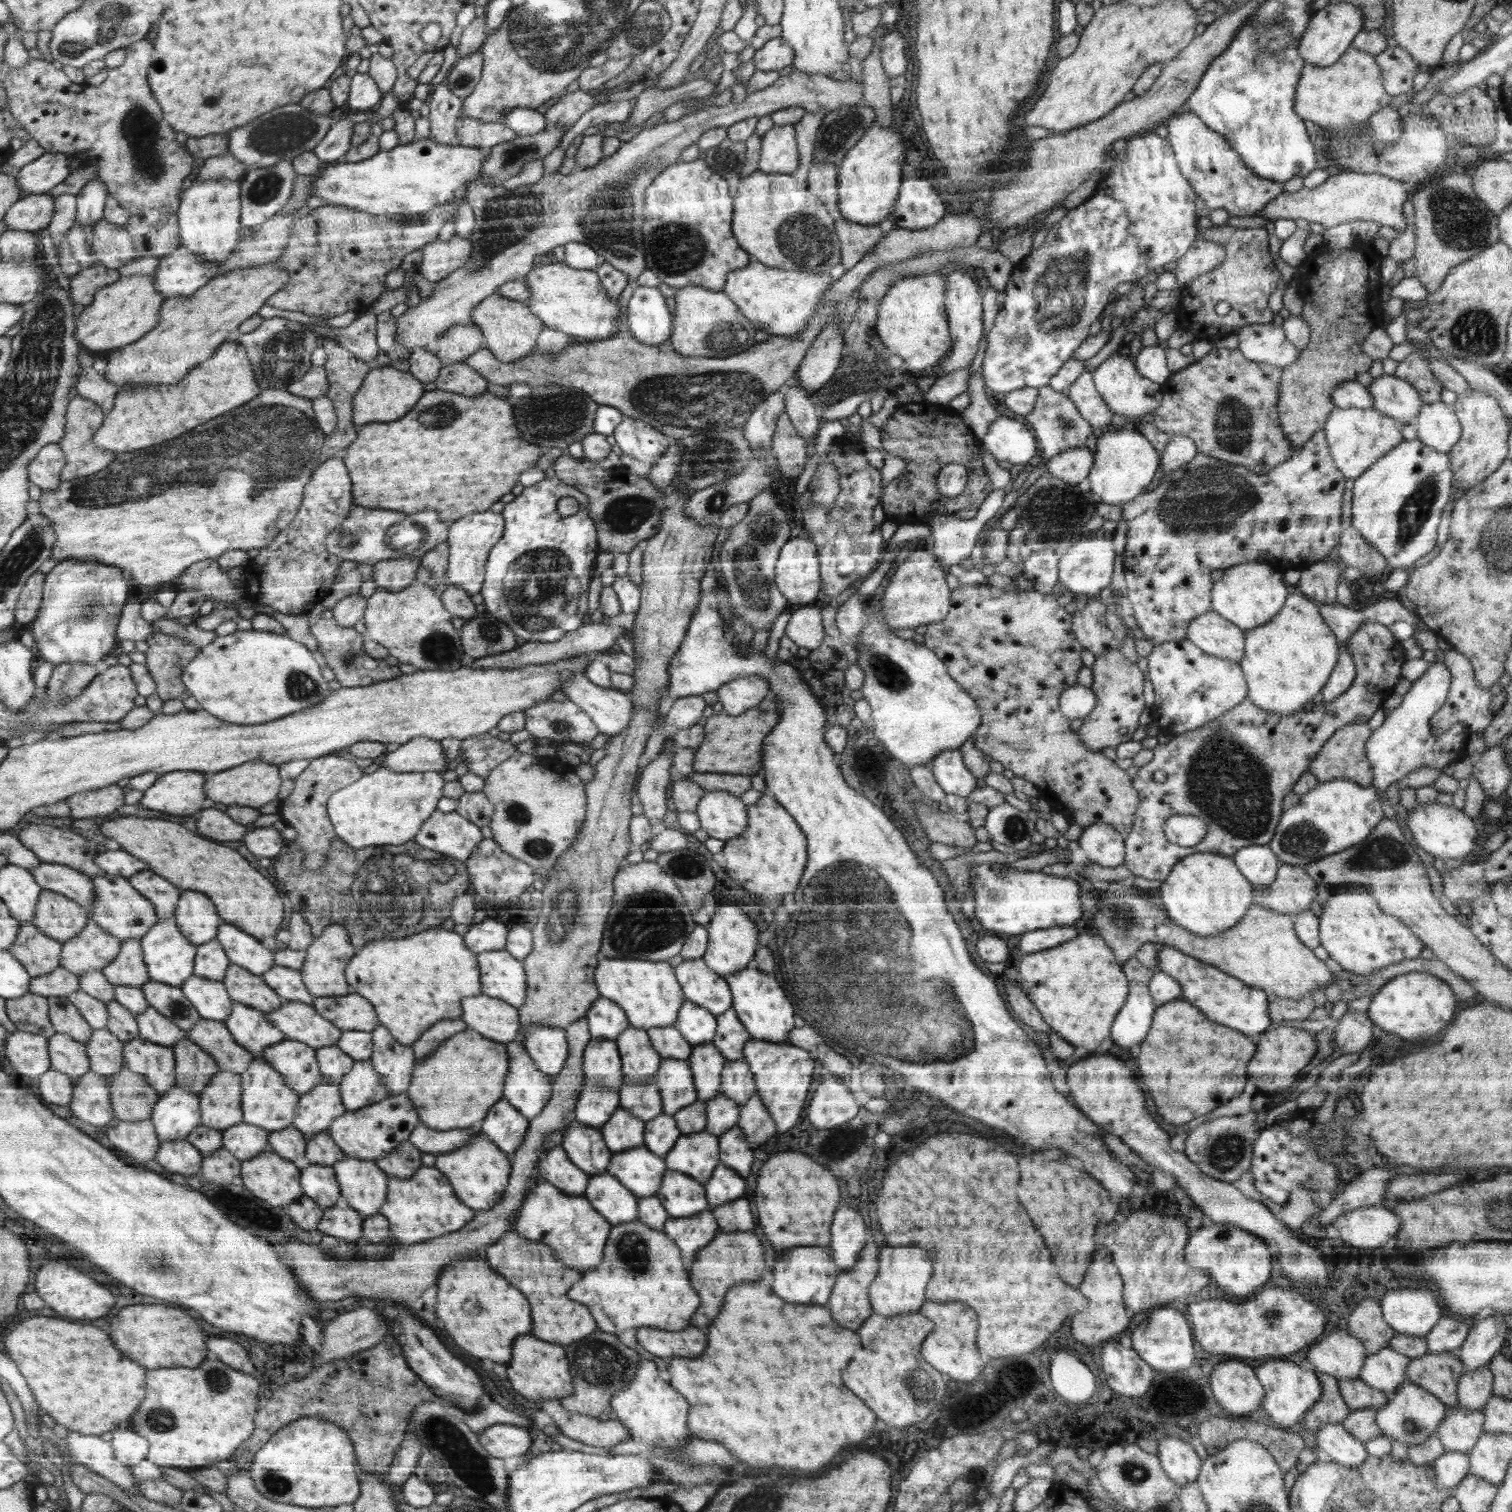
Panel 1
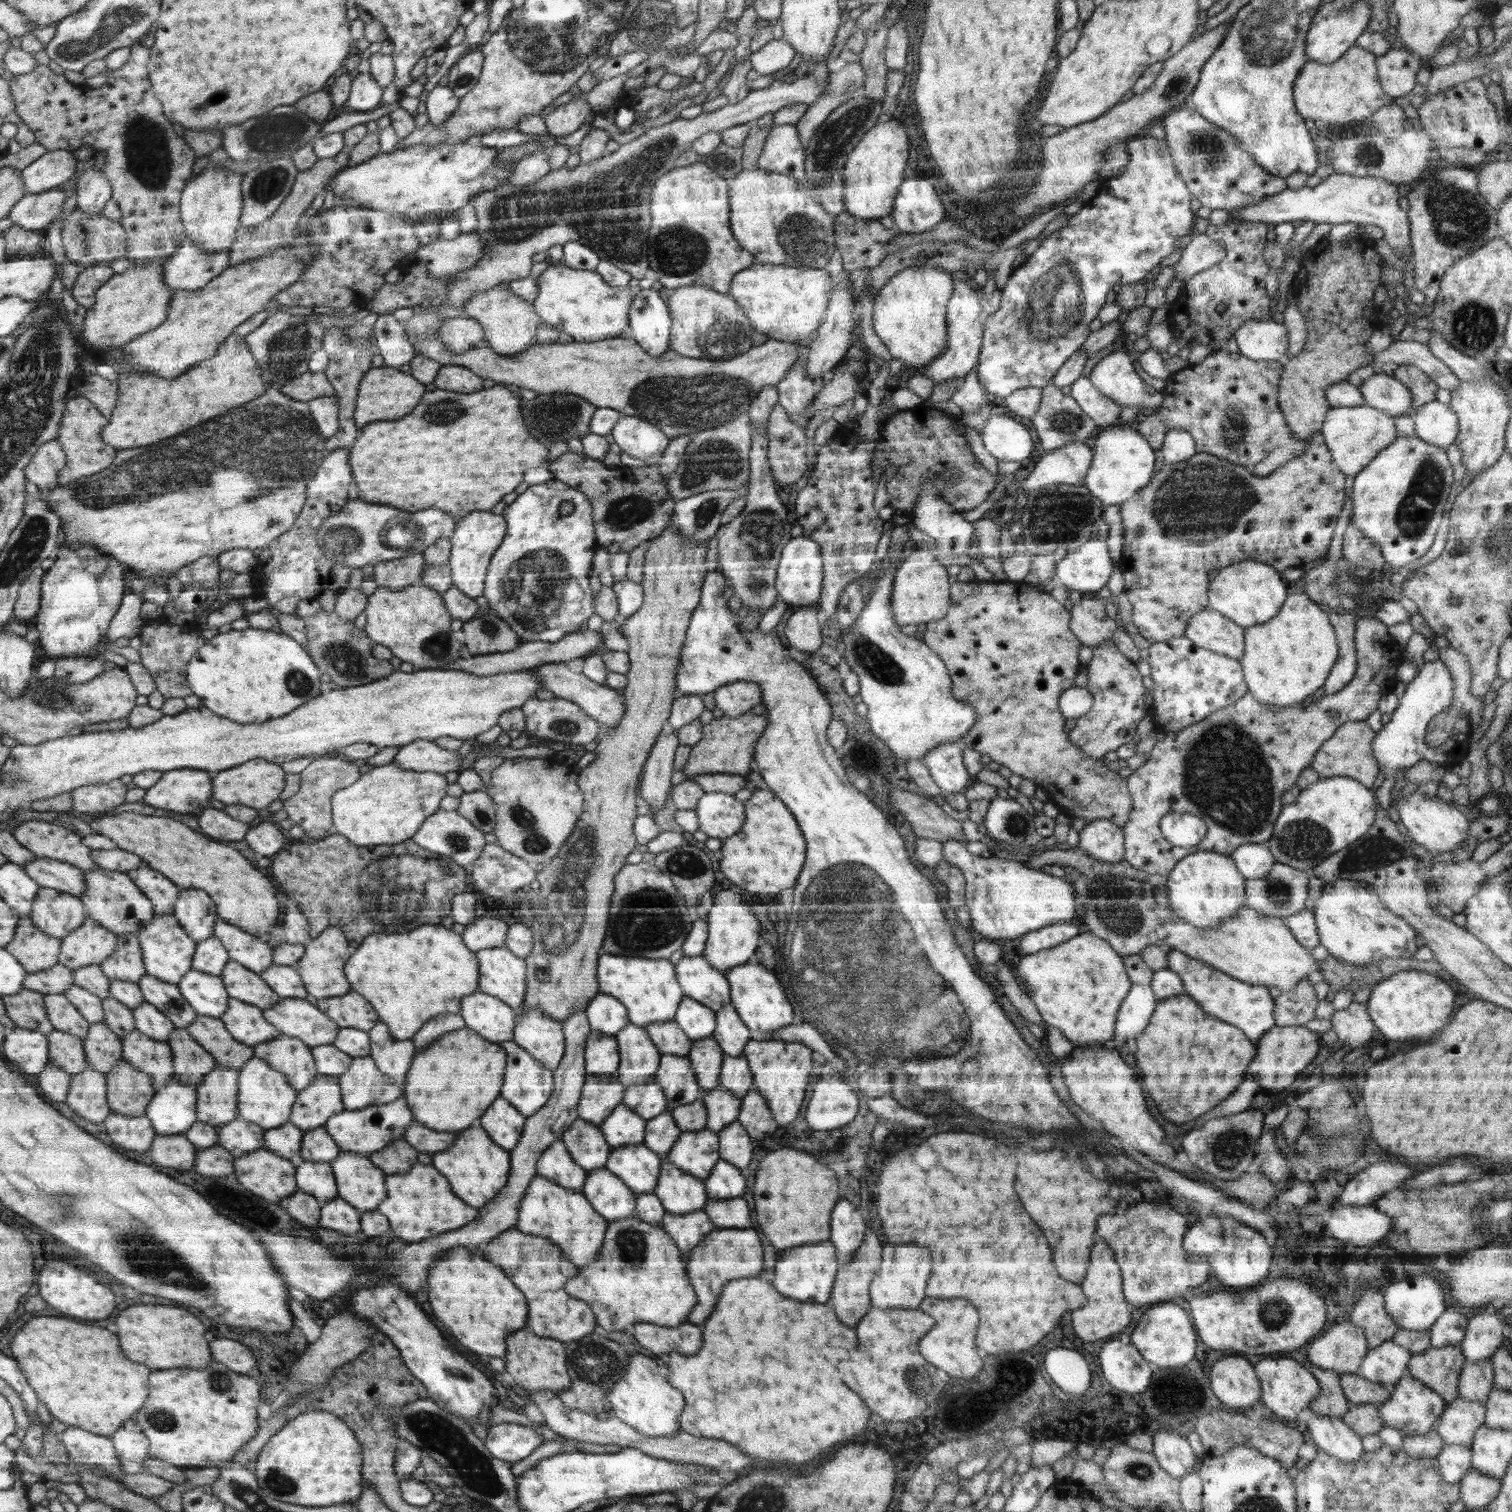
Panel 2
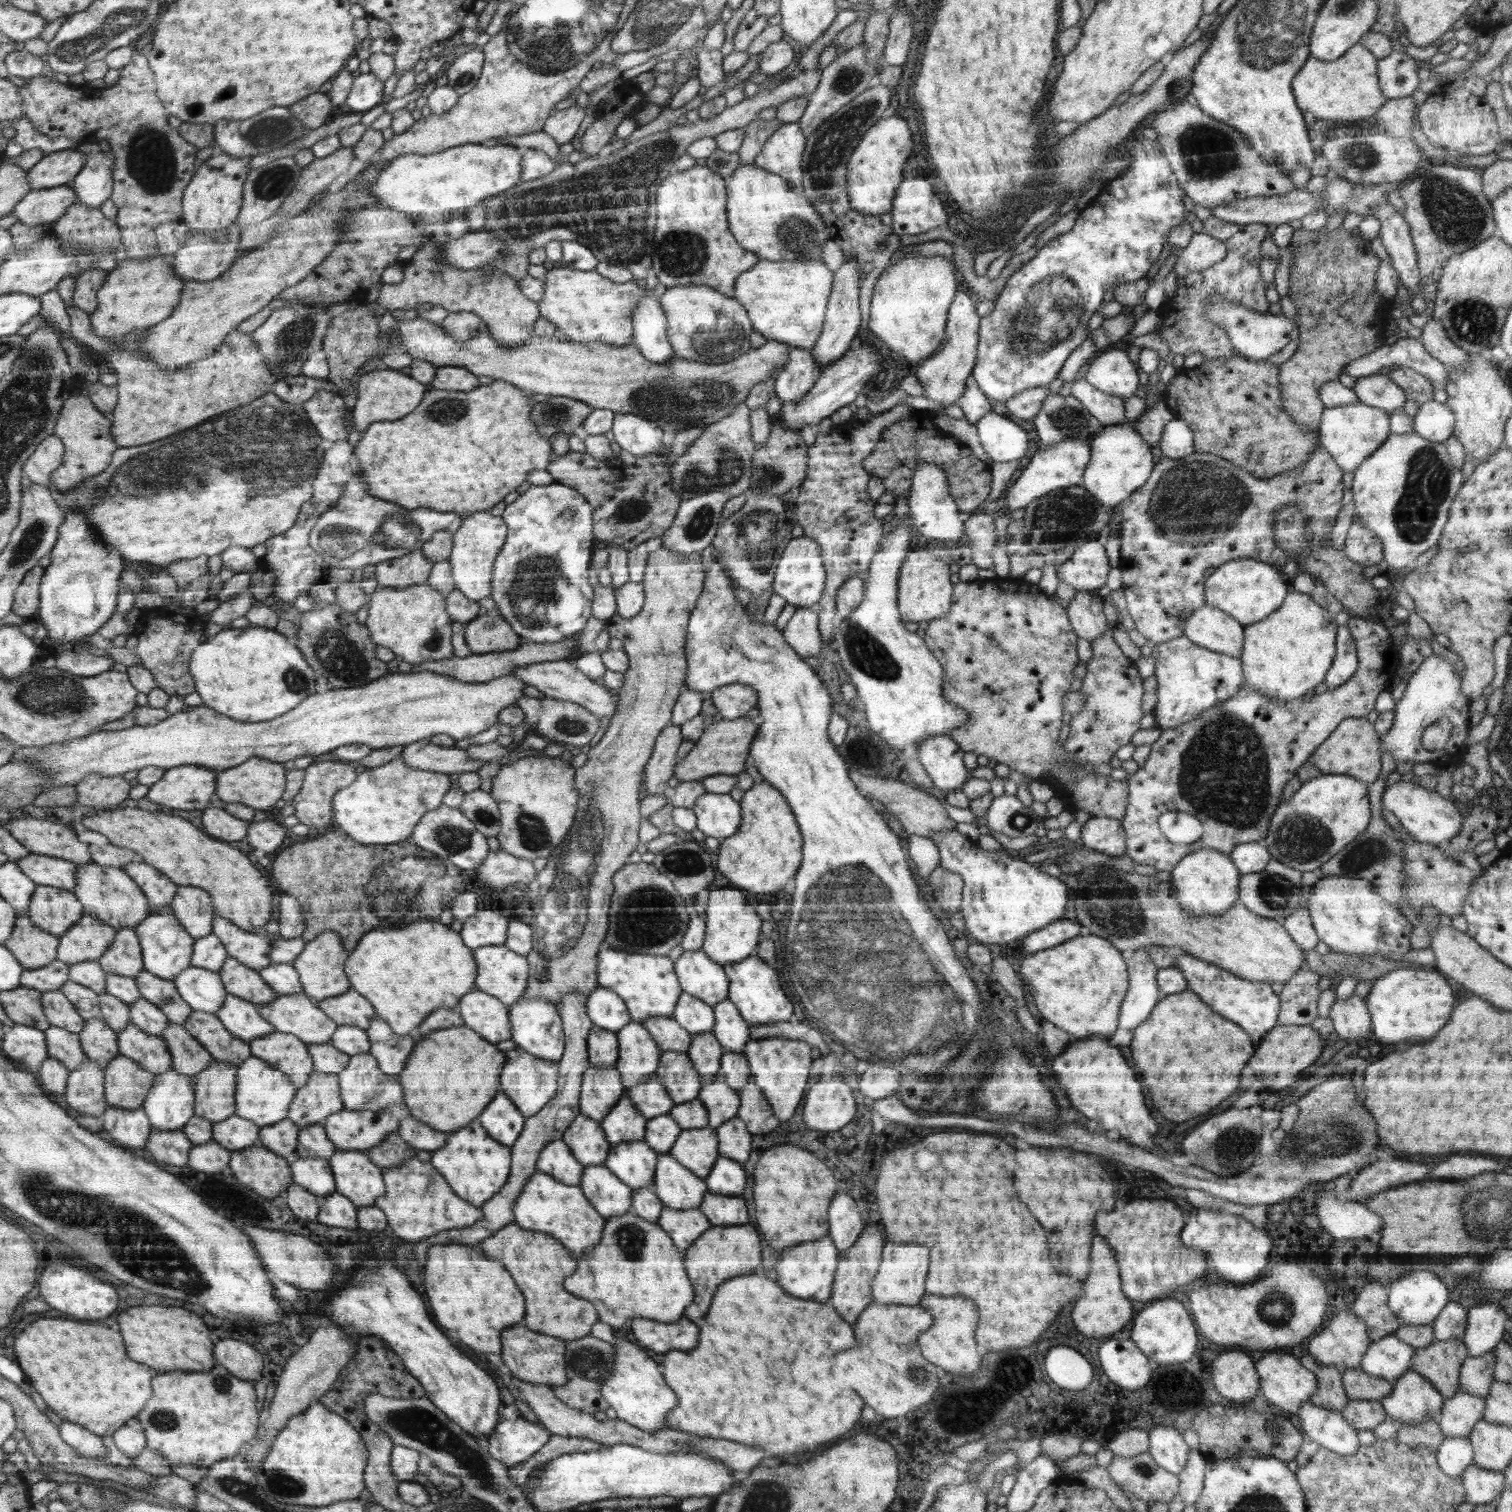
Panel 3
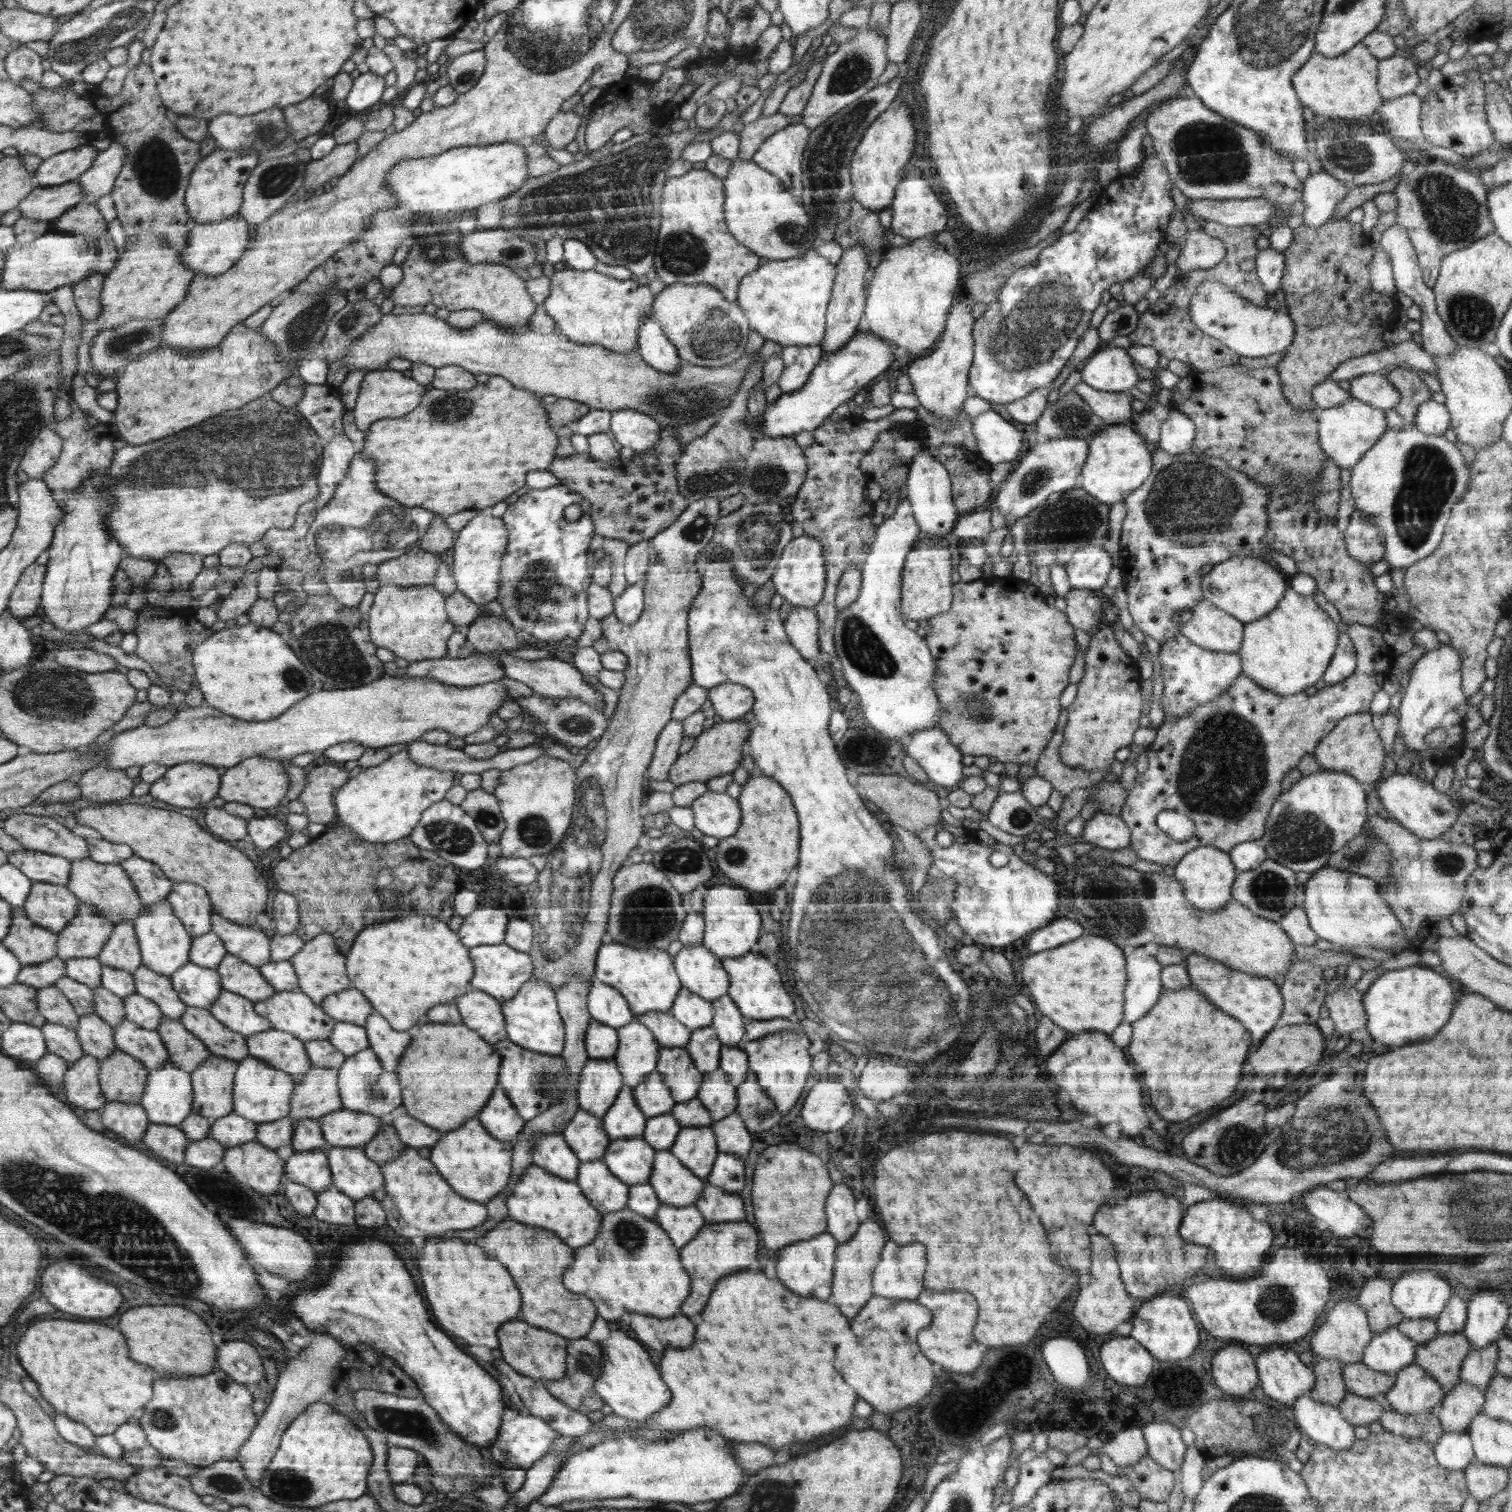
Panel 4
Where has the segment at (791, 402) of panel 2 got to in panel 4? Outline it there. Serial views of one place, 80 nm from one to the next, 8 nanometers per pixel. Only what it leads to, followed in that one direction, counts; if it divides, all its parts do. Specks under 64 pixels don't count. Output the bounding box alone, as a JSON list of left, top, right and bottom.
[777,345,818,394]

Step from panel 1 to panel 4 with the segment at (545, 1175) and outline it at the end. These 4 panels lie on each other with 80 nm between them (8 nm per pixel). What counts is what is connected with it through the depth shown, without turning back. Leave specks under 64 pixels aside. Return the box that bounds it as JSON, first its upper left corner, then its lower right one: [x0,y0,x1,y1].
[531,1133,580,1181]

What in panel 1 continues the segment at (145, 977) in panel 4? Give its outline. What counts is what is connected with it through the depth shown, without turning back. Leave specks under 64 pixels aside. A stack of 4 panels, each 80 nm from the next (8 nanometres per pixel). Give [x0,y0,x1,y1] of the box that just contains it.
[141,980,202,1031]

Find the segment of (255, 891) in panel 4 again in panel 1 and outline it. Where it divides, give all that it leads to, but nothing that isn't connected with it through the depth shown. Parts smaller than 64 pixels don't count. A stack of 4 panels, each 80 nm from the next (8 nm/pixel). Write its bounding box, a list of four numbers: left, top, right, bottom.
[99,816,284,940]

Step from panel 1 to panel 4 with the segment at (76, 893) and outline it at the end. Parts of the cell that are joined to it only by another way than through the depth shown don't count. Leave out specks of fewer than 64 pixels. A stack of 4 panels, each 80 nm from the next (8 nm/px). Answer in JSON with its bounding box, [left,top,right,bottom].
[10,849,73,886]

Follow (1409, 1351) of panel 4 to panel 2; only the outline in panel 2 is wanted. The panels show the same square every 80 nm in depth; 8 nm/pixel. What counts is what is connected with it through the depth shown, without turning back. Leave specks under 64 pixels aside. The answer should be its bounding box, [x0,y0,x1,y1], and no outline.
[1357,1339,1412,1386]

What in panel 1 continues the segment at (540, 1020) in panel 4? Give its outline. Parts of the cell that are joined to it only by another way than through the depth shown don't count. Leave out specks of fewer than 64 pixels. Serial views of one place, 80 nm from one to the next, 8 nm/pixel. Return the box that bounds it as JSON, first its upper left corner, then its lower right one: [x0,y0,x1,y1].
[523,1025,570,1078]

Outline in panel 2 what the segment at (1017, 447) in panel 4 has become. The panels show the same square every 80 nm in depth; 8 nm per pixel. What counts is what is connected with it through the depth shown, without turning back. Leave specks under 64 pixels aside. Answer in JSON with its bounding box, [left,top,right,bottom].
[981,415,1031,462]

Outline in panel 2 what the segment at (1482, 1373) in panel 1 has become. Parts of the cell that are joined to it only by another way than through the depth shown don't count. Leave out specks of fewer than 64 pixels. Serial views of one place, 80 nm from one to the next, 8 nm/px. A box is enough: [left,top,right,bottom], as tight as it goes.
[1458,1359,1494,1403]

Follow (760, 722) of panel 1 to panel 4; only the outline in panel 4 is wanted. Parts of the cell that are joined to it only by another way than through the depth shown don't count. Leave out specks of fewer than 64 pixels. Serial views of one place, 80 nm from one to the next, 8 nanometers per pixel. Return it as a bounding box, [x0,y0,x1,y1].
[667,719,754,787]

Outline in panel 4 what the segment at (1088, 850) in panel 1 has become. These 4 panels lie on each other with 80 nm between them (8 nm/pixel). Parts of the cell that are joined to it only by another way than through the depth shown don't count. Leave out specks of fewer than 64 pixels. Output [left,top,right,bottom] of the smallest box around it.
[1079,812,1131,850]

